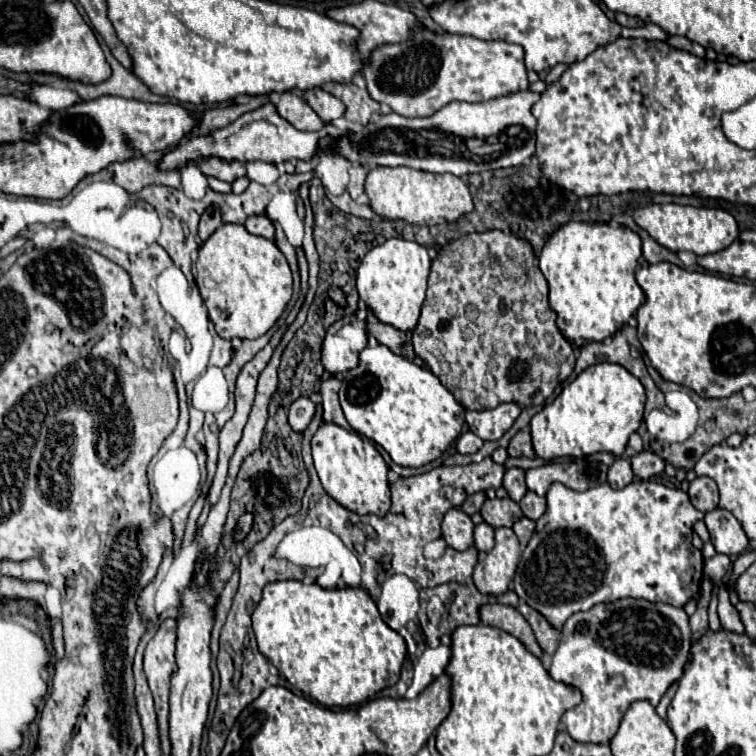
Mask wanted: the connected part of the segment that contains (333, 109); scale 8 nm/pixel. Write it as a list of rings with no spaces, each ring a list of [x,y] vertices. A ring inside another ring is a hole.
[[[311,88],[307,92],[303,92],[303,100],[325,120],[333,120],[333,118],[341,118],[345,114],[343,102],[339,98],[335,98],[333,94],[329,94],[323,88]]]

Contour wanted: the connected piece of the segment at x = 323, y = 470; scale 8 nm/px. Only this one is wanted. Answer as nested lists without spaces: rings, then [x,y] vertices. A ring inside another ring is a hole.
[[[321,424],[313,440],[313,460],[323,490],[343,508],[355,514],[385,516],[391,508],[391,490],[387,480],[387,464],[377,446],[361,434],[349,432],[337,424]]]

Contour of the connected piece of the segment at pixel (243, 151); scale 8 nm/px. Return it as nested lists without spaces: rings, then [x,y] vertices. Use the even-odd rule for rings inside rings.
[[[267,102],[261,108],[243,114],[239,120],[235,120],[227,128],[213,132],[211,136],[183,140],[175,150],[163,154],[161,168],[171,170],[171,168],[177,168],[177,166],[191,162],[191,160],[199,162],[201,158],[209,158],[209,156],[219,156],[219,158],[225,158],[225,160],[239,160],[239,162],[265,160],[265,162],[273,162],[273,164],[279,164],[279,162],[285,162],[285,160],[309,160],[317,154],[319,138],[323,138],[327,134],[341,136],[341,134],[347,134],[347,132],[339,130],[331,124],[325,124],[325,128],[319,130],[319,132],[301,132],[275,112],[273,102]]]

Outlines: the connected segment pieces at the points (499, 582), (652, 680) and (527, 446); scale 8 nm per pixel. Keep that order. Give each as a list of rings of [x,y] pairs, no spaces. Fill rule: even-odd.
[[[497,528],[495,530],[495,546],[487,554],[483,562],[475,566],[473,580],[475,586],[483,594],[503,594],[513,580],[517,570],[517,562],[521,558],[521,546],[511,528]]]
[[[621,598],[611,604],[597,604],[587,612],[575,612],[563,626],[563,636],[549,674],[553,680],[565,682],[583,692],[583,702],[563,714],[563,724],[569,736],[577,742],[607,744],[627,712],[627,708],[637,700],[647,700],[653,706],[659,704],[667,688],[683,676],[683,664],[687,662],[689,652],[689,616],[683,608],[675,608],[663,602]]]
[[[523,428],[523,430],[519,430],[519,432],[513,436],[507,452],[509,452],[509,456],[517,456],[517,458],[523,458],[523,456],[525,456],[525,458],[535,458],[535,450],[533,450],[533,446],[531,446],[529,428]]]

